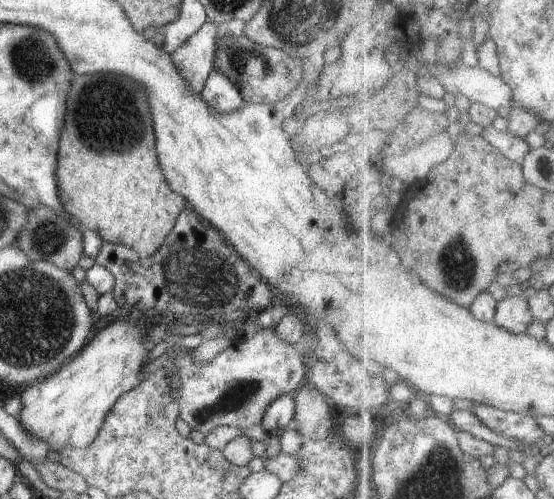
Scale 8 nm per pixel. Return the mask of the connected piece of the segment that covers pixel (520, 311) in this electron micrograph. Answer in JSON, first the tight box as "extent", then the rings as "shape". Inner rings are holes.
{"extent":[496,296,537,334],"shape":[[[508,296],[499,302],[496,323],[509,332],[527,334],[528,328],[537,320],[531,302],[524,296]]]}

